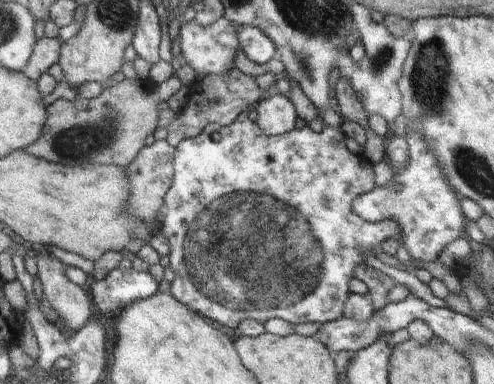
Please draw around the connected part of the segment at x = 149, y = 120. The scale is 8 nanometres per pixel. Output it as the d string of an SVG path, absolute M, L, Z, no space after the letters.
M176 74L162 84L152 84L143 79L129 79L120 77L114 86L104 86L101 94L87 99L77 94L75 101L58 99L49 106L49 118L46 126L43 128L43 135L36 143L23 149L35 157L50 161L51 163L60 163L61 165L78 167L98 167L100 165L112 165L125 168L133 162L136 154L140 154L144 140L154 134L156 130L156 120L158 120L158 104L164 98L170 98L178 88L180 88L180 79Z

